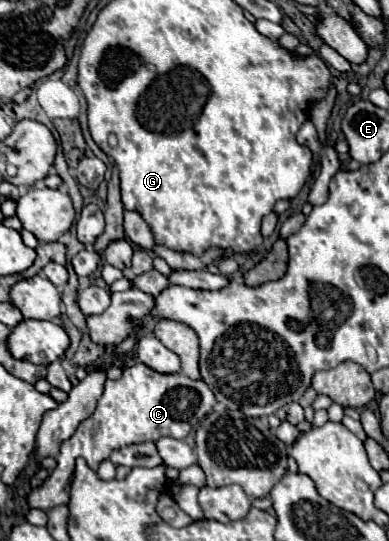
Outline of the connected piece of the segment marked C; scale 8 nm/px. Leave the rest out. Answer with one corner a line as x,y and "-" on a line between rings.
138,362
132,368
126,368
118,380
108,380
104,384
104,392
98,400
96,410
90,418
86,418
74,436
60,446
58,466
50,472
48,480
30,492
28,504
30,508
50,510
54,506
66,504
70,500
70,486
74,478
74,462
76,458
84,458
92,470
100,466
102,460
110,456
112,450
152,440
172,436
186,438
188,432
212,410
216,398
210,388
202,380
190,380
180,374
158,374
146,364

